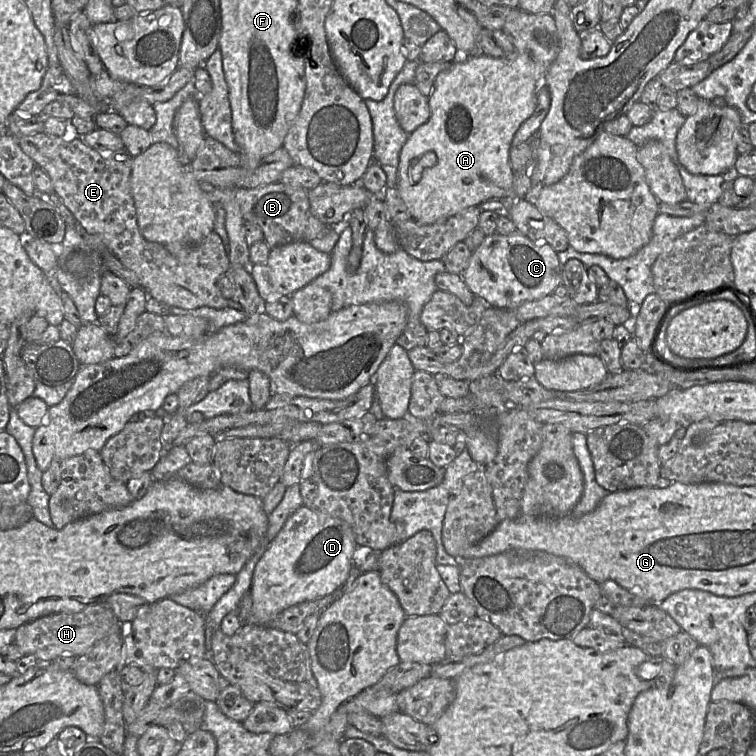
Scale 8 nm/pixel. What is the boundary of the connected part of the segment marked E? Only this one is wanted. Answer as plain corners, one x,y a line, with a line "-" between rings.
44,132
16,138
35,165
39,165
49,174
54,192
77,222
87,233
98,236
108,250
127,269
135,273
140,288
148,297
155,298
169,307
224,309
232,306
241,309
238,303
225,299
217,286
218,279
227,273
230,261
222,239
214,231
192,245
184,258
174,256
160,243
149,242
143,238
130,193
133,157
126,148
102,153
84,144
80,138
65,140

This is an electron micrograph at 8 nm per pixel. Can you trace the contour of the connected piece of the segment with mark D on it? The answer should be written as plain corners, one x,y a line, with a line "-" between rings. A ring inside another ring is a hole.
305,505
298,508
255,566
249,589
252,607
246,624
266,626
284,609
334,592
347,580
356,548
348,523

